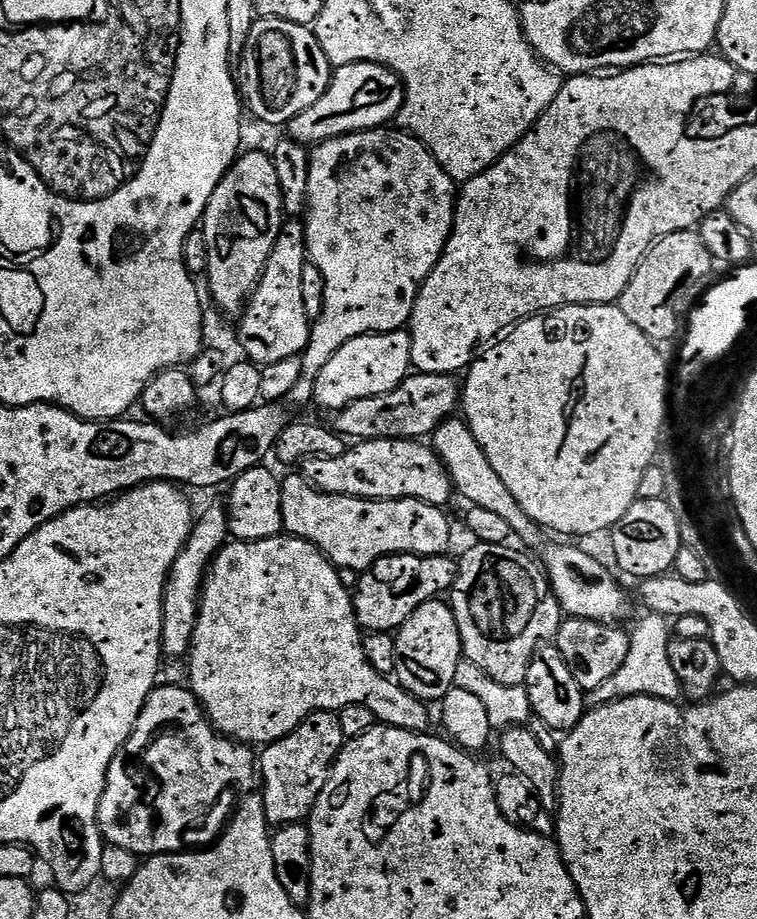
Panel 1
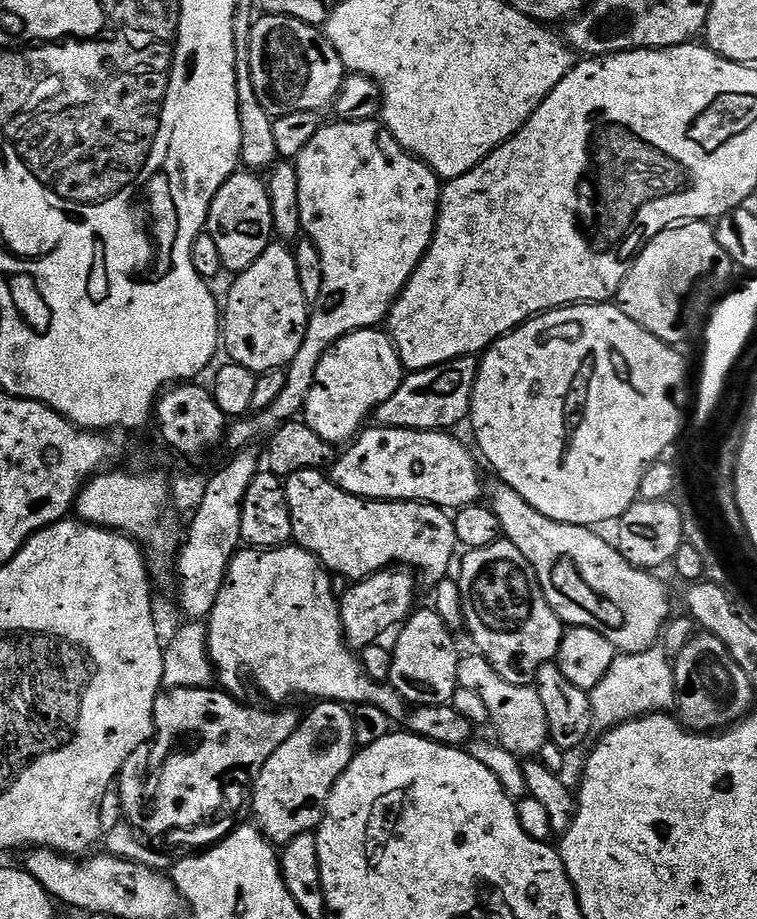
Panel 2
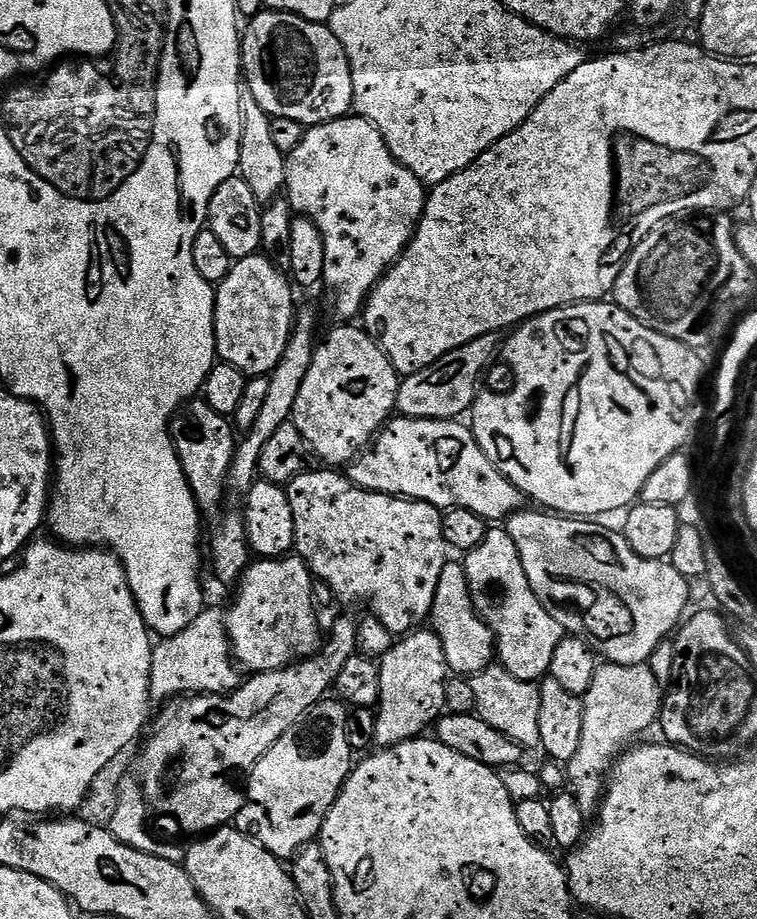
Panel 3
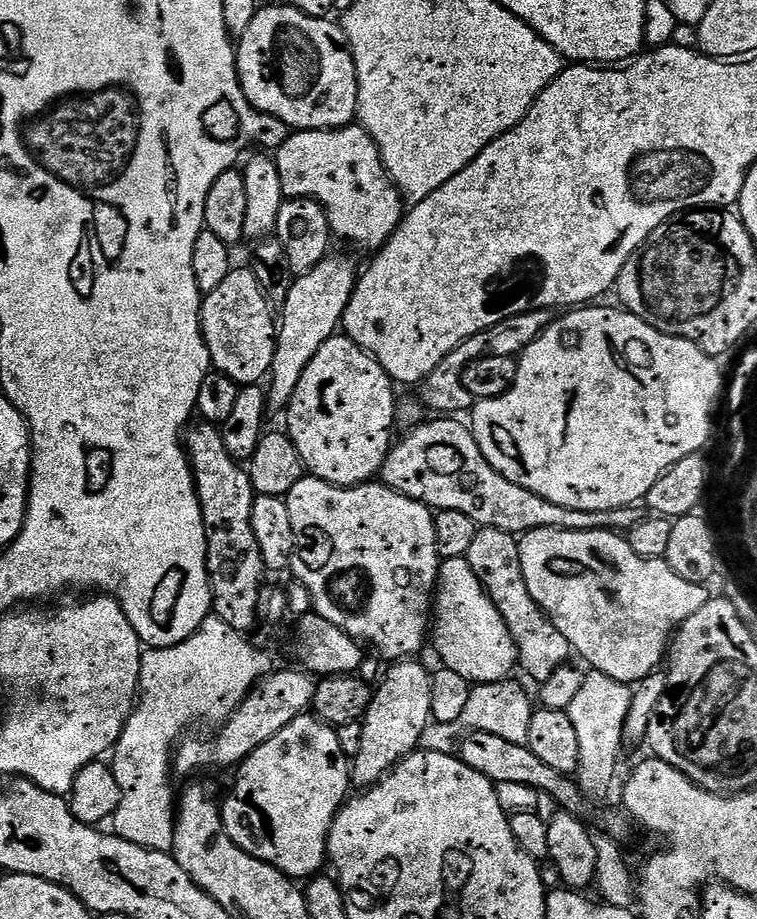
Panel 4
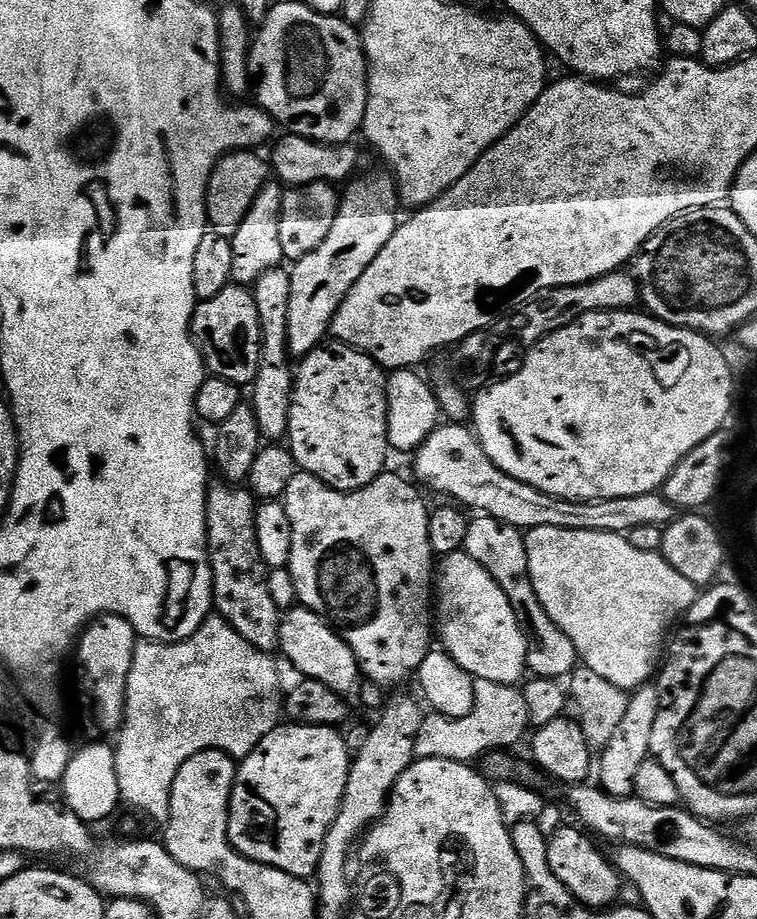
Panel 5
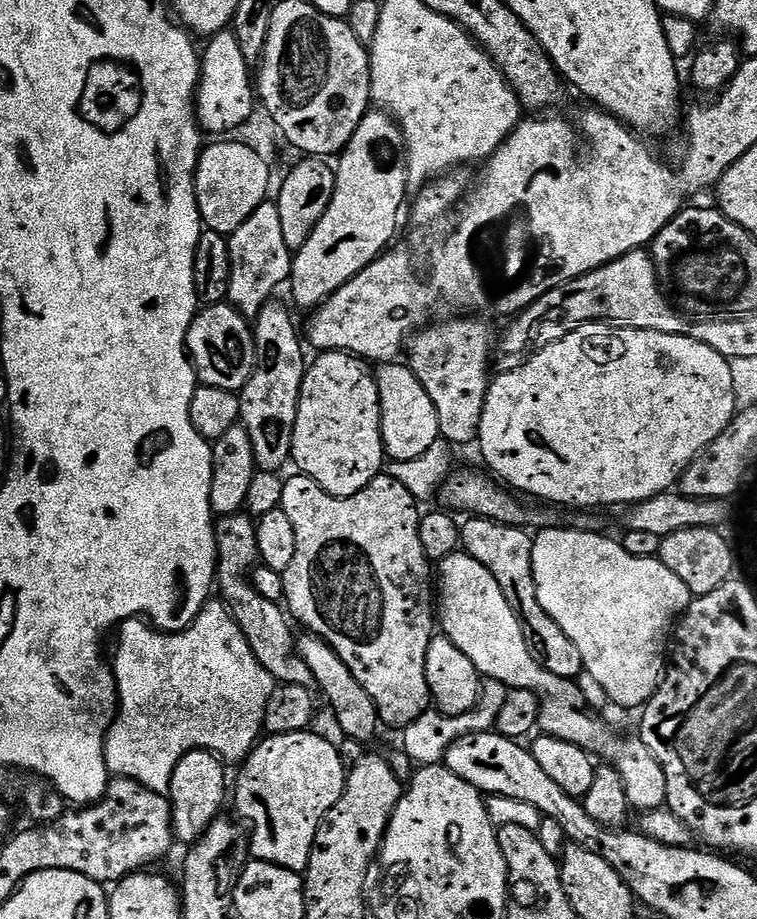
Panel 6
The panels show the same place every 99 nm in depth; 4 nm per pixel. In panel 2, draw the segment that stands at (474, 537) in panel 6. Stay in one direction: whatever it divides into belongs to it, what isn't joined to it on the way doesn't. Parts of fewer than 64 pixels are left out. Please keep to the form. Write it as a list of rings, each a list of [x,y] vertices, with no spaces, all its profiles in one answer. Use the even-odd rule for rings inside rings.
[[[503,538],[496,540],[490,546],[482,546],[481,548],[474,548],[463,553],[460,564],[460,576],[458,575],[458,583],[460,585],[460,601],[464,607],[464,623],[463,627],[468,628],[468,632],[472,635],[472,644],[477,653],[489,660],[490,665],[506,680],[514,686],[528,686],[535,685],[536,675],[538,670],[542,670],[542,666],[553,663],[555,661],[560,643],[566,631],[566,625],[563,620],[558,618],[558,614],[550,606],[550,602],[546,602],[546,598],[542,594],[539,584],[530,575],[529,569],[526,567],[524,555],[522,550],[518,550],[518,546],[514,546],[510,541]]]

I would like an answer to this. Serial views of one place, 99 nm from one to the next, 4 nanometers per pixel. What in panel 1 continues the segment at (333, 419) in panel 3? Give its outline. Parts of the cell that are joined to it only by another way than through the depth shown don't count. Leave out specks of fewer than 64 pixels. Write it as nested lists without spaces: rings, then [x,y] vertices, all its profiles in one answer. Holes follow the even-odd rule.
[[[411,331],[359,336],[346,342],[346,346],[342,346],[342,350],[338,350],[326,366],[322,366],[322,374],[318,374],[316,383],[315,403],[320,403],[322,407],[329,408],[329,413],[335,414],[362,398],[374,398],[394,390],[410,375],[411,368]]]

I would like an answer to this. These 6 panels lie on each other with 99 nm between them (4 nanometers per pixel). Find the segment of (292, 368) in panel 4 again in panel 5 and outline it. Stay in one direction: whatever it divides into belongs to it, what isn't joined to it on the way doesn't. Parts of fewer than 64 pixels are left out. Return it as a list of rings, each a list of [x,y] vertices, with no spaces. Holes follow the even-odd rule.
[[[383,175],[353,179],[347,185],[349,188],[339,197],[336,217],[326,238],[322,238],[320,245],[310,254],[306,254],[306,258],[291,265],[292,281],[286,334],[288,351],[293,357],[309,356],[315,348],[325,343],[338,306],[344,301],[354,282],[362,278],[366,266],[374,262],[382,246],[386,246],[386,242],[390,242],[394,234],[398,223],[396,182],[391,175]]]

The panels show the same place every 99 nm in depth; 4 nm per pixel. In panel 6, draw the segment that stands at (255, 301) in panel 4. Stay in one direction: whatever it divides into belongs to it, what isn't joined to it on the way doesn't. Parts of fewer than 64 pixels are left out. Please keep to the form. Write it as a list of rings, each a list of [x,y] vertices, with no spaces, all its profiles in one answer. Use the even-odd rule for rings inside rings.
[[[225,302],[201,307],[188,328],[188,354],[200,384],[239,393],[256,369],[256,338],[253,325],[237,308]]]

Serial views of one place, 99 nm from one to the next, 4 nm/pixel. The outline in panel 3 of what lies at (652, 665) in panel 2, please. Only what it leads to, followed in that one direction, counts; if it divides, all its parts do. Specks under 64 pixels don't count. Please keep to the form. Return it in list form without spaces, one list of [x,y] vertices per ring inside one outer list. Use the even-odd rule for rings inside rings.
[[[647,664],[597,665],[594,679],[583,702],[582,737],[577,753],[566,762],[567,785],[578,802],[578,808],[586,820],[599,812],[600,801],[606,790],[607,777],[617,756],[630,742],[630,738],[646,731],[659,721],[664,690]]]

